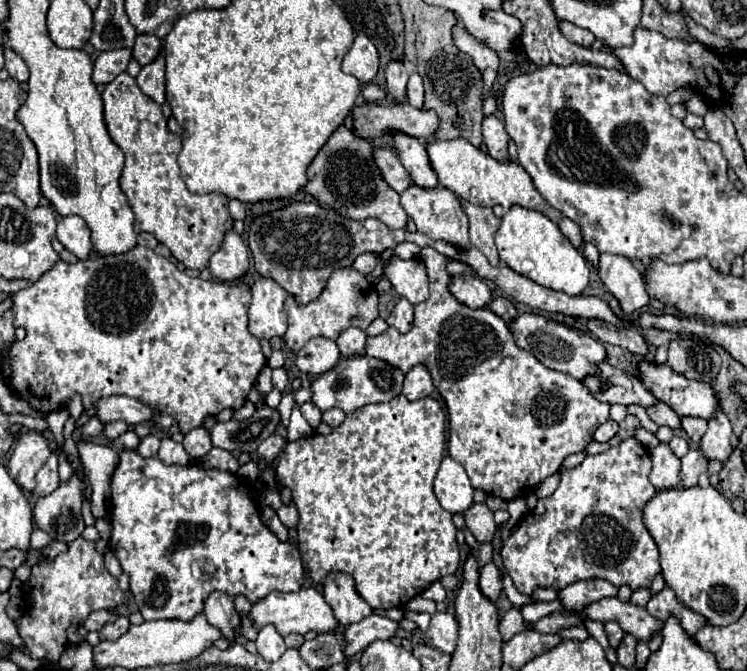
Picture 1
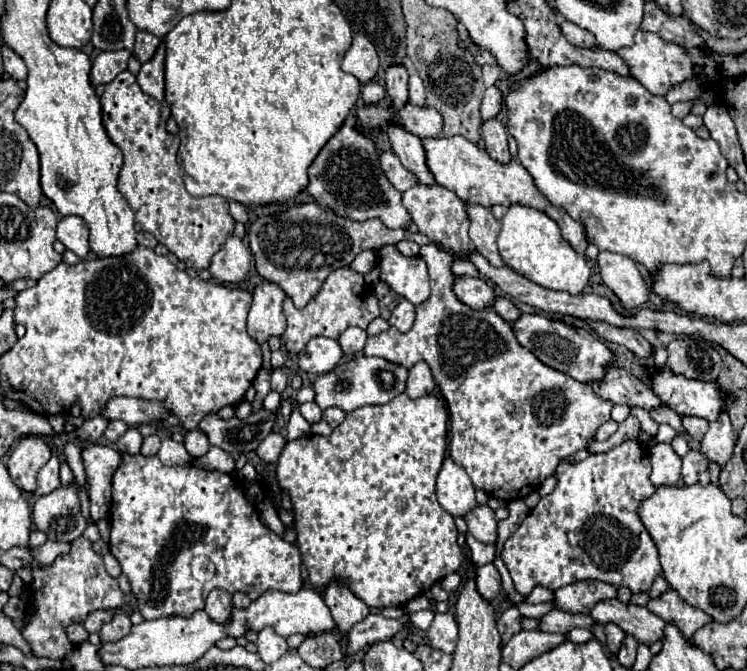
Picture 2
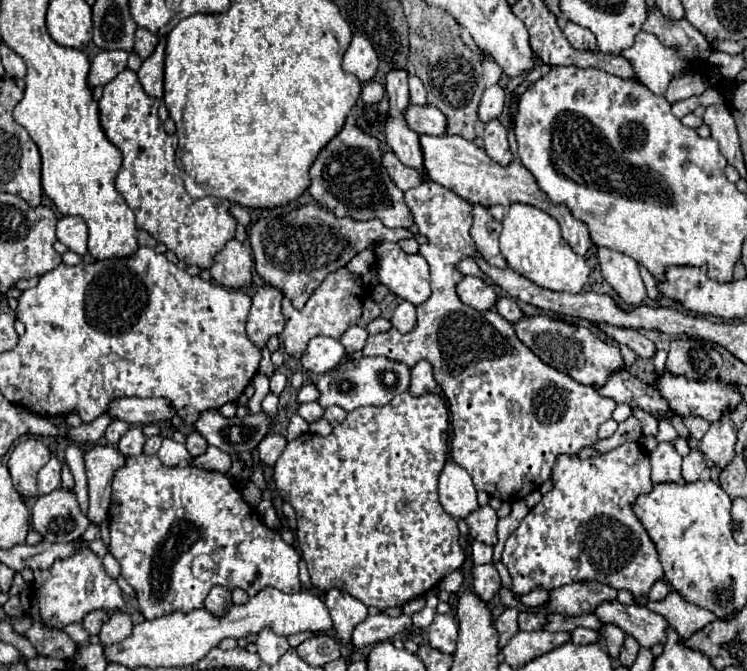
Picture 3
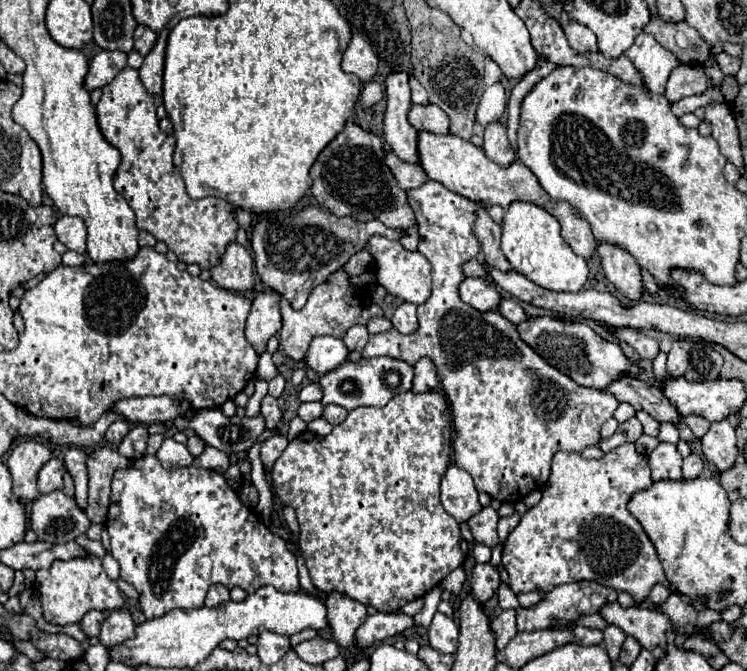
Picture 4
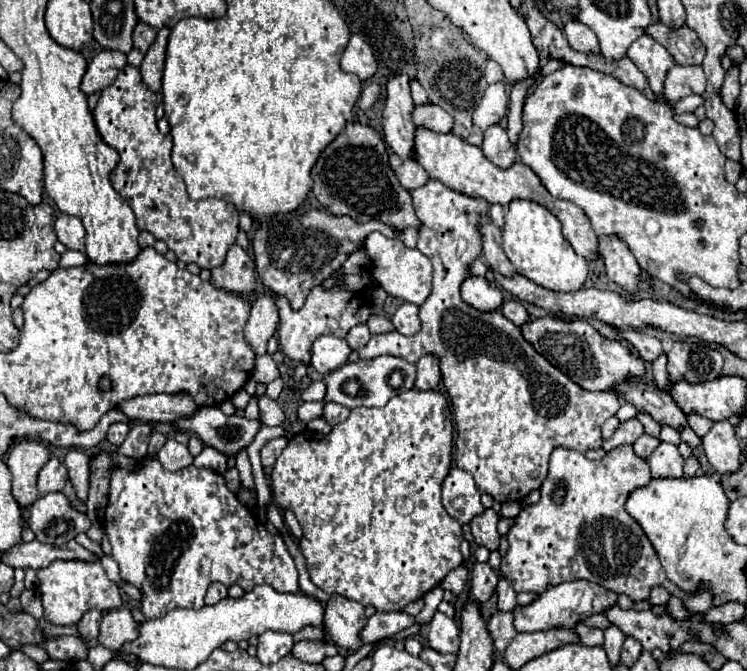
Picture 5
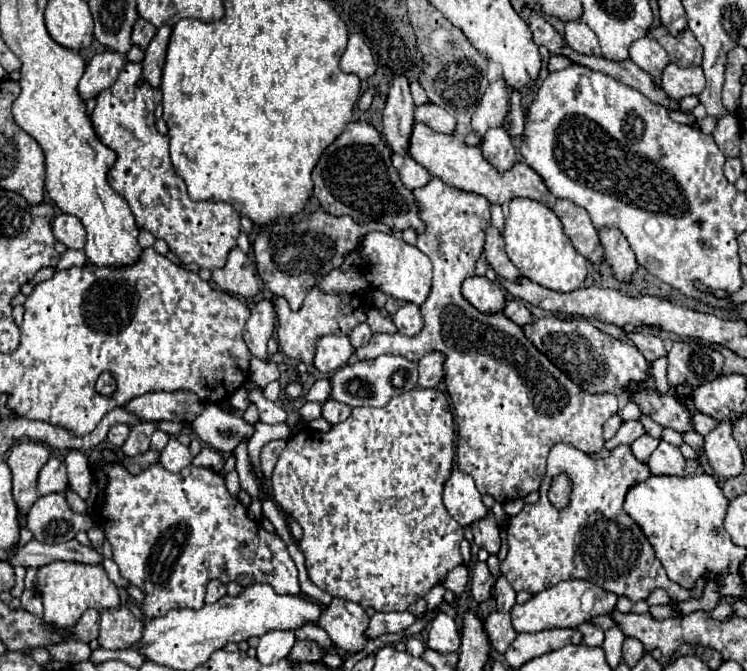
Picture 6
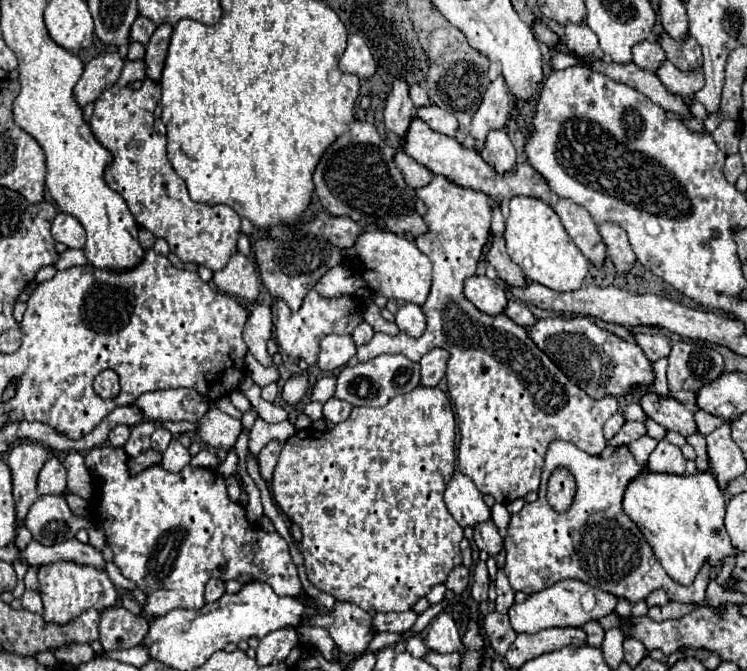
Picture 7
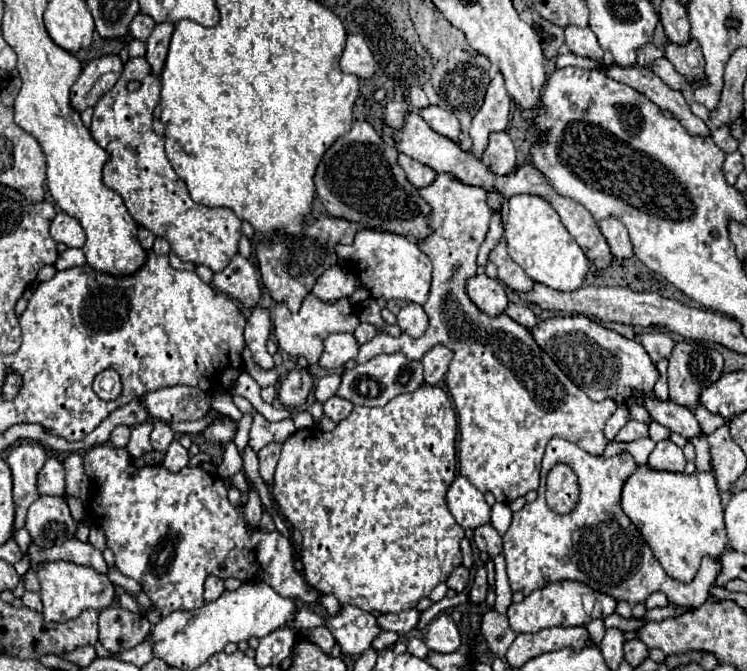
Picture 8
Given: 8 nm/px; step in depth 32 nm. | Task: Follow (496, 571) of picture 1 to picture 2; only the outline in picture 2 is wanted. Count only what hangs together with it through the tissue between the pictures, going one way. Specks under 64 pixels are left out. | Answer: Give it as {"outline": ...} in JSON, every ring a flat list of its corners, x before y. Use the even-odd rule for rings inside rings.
{"outline":[[486,564,476,570,476,588,486,600,494,600,500,594,502,584,500,584,500,574,494,564]]}

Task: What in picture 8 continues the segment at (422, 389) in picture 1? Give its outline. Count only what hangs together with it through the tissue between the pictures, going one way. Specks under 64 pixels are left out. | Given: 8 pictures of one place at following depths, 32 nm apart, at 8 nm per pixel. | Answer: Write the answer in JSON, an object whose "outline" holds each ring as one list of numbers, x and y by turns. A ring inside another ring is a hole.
{"outline":[[434,346,424,358,422,358,422,366,424,366,424,384,428,386,436,386,446,370,448,370,448,362,452,360,452,352,444,346]]}

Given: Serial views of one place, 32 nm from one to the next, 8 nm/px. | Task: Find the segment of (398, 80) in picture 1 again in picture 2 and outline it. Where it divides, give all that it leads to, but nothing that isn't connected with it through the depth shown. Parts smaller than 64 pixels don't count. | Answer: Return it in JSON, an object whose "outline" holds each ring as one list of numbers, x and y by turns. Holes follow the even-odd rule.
{"outline":[[394,64,386,70,386,92,394,108,402,108,408,102,408,72,402,64]]}

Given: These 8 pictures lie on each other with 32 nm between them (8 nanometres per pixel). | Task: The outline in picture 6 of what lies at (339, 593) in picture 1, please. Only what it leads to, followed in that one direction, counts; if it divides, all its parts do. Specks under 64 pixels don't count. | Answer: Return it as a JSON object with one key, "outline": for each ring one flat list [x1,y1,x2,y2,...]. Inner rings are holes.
{"outline":[[332,598,330,606,324,610,318,626,322,626,334,646,344,652,358,652,364,648,364,630,368,626,368,616,364,608,356,602,344,598]]}

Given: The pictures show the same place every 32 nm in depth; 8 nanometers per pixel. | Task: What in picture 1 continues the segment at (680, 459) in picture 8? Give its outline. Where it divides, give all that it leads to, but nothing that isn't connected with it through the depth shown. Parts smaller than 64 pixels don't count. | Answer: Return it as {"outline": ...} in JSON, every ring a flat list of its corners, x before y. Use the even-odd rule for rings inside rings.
{"outline":[[658,444,652,452,652,472,650,472,650,484,660,492,668,488,676,488,680,484,678,472,680,472,680,460,672,454,668,444]]}

